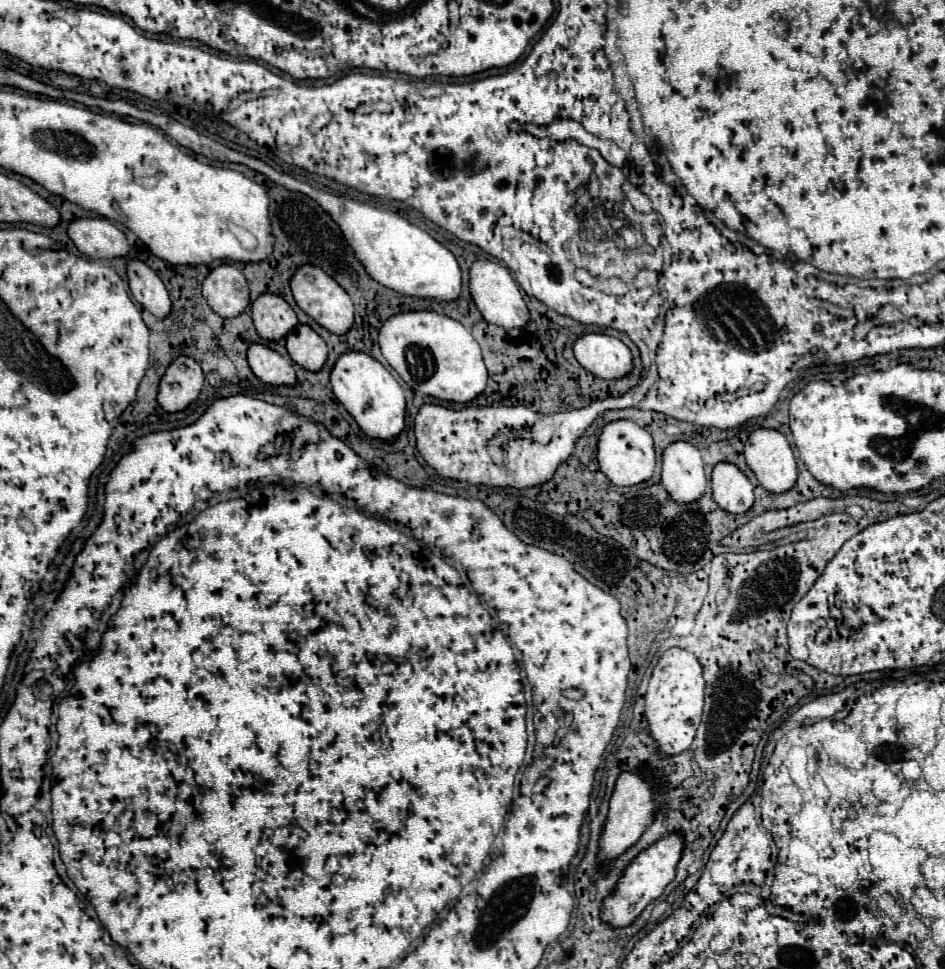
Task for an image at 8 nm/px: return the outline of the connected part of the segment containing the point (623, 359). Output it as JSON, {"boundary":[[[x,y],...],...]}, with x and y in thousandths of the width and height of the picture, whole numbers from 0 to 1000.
{"boundary":[[[623,344],[608,352],[608,370],[630,389],[651,391],[670,381],[670,368],[666,358],[644,346]]]}

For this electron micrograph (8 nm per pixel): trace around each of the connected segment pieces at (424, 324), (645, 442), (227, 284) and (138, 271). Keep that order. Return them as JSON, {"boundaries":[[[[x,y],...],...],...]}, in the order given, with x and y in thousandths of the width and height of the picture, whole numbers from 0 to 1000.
{"boundaries":[[[[426,321],[410,329],[401,342],[405,368],[422,385],[422,389],[448,408],[469,414],[494,416],[511,406],[515,397],[515,381],[507,354],[498,342],[486,331],[460,321]]],[[[655,432],[638,441],[632,457],[632,476],[636,486],[644,492],[649,501],[674,501],[685,496],[693,484],[693,465],[689,449],[670,434]]],[[[242,271],[228,276],[215,290],[215,307],[234,327],[251,327],[263,315],[259,284]]],[[[139,267],[134,271],[134,288],[137,288],[139,304],[143,307],[145,313],[151,315],[151,319],[156,319],[166,329],[179,325],[181,321],[179,302],[160,276],[156,276],[147,267]]]]}

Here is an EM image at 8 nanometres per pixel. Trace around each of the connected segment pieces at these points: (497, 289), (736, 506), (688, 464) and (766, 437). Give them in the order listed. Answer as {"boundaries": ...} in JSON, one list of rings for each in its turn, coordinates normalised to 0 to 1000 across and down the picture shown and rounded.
{"boundaries":[[[[517,267],[503,269],[496,278],[496,300],[498,300],[498,307],[501,307],[501,311],[503,311],[503,315],[509,321],[513,331],[524,333],[524,335],[534,337],[534,340],[553,337],[558,333],[560,321],[558,321],[558,315],[551,307],[549,294],[543,288],[543,284],[539,282],[539,278],[532,276],[530,271],[517,269]]],[[[759,478],[752,488],[757,519],[771,529],[788,529],[797,521],[797,501],[776,478]]],[[[714,455],[704,461],[699,501],[716,519],[738,517],[748,501],[740,461],[727,455]]],[[[799,443],[788,457],[788,474],[812,507],[829,509],[841,501],[841,470],[822,443]]]]}

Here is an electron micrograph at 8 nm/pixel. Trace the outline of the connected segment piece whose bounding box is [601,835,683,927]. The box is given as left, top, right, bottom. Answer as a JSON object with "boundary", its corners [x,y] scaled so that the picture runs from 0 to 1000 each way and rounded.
{"boundary":[[[704,862],[695,870],[691,870],[687,876],[678,878],[661,897],[659,905],[653,911],[653,920],[640,928],[636,936],[636,948],[649,957],[668,955],[672,946],[689,930],[693,930],[702,922],[702,917],[714,907],[714,899],[721,882],[723,882],[723,862]]]}

